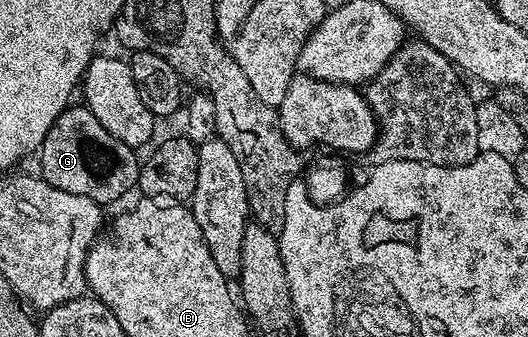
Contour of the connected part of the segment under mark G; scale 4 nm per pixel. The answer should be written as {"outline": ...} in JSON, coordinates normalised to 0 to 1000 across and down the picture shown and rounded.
{"outline":[[[163,315],[142,318],[125,320],[108,362],[93,374],[93,398],[85,398],[81,436],[70,451],[74,487],[81,496],[78,522],[108,552],[108,564],[123,564],[153,588],[176,588],[176,599],[205,611],[261,549],[267,475],[256,466],[261,463],[258,442],[214,409],[214,398],[184,362]]]}

